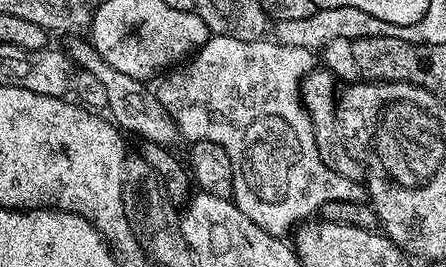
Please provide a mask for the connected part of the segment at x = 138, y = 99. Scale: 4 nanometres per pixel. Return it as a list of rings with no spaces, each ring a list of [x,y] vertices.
[[[73,41],[67,45],[67,52],[72,62],[87,73],[92,73],[97,81],[105,88],[105,97],[107,98],[106,110],[111,111],[110,118],[122,128],[124,132],[131,133],[136,131],[140,135],[140,140],[148,143],[161,143],[171,145],[174,139],[177,139],[175,122],[165,113],[165,109],[159,103],[159,96],[144,81],[139,81],[129,77],[126,74],[113,69],[99,53],[95,50],[89,41]]]

